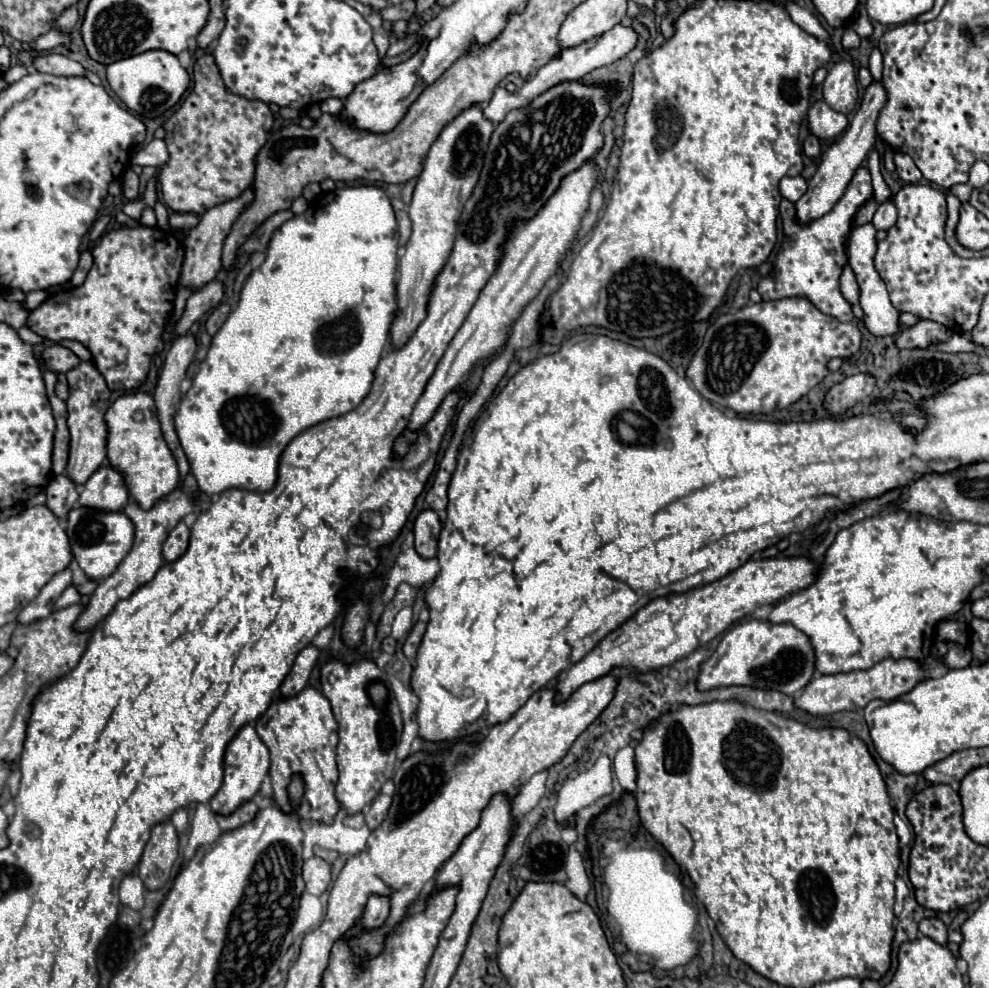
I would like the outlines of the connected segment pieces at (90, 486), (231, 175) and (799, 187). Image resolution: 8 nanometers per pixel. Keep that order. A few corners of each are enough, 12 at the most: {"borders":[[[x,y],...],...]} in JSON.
{"borders":[[[100,467],[80,489],[80,505],[122,511],[130,495],[122,475]],[[212,53],[164,123],[172,211],[202,215],[252,185],[274,117],[226,89]],[[802,175],[784,177],[780,193],[796,203],[806,193]]]}

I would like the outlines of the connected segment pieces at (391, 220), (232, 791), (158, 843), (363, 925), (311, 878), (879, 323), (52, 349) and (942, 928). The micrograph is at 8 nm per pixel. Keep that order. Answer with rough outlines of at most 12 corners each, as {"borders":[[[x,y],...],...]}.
{"borders":[[[376,185],[276,229],[174,423],[270,491],[370,393],[396,313]],[[254,725],[230,741],[224,783],[210,799],[216,815],[250,801],[270,769]],[[172,821],[152,827],[138,875],[160,889],[178,857]],[[370,897],[358,929],[374,929],[390,911],[386,897]],[[320,857],[304,861],[308,893],[322,895],[330,885],[330,865]],[[874,225],[854,227],[848,263],[872,335],[896,335],[898,311],[874,267]],[[58,343],[44,349],[44,369],[66,373],[80,359]],[[938,917],[922,919],[920,933],[940,945],[948,943],[946,925]]]}

